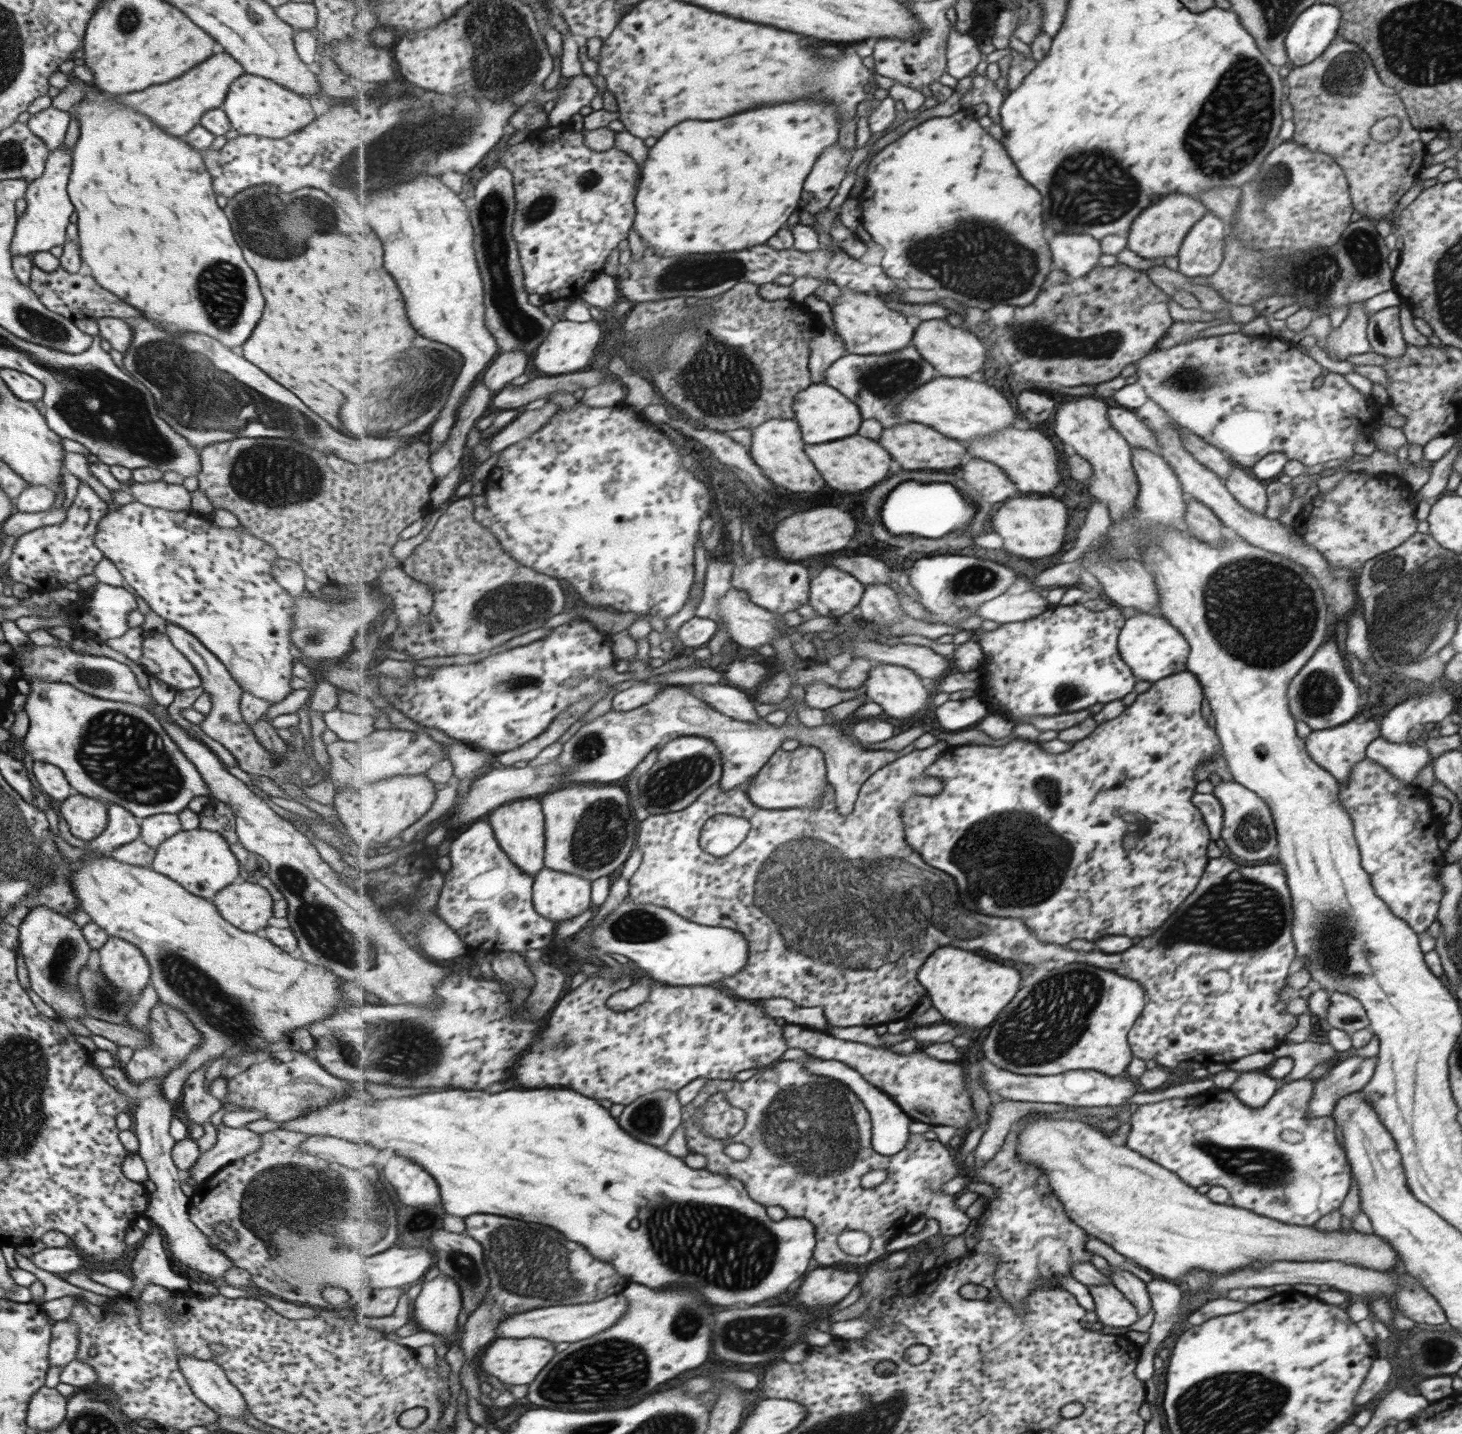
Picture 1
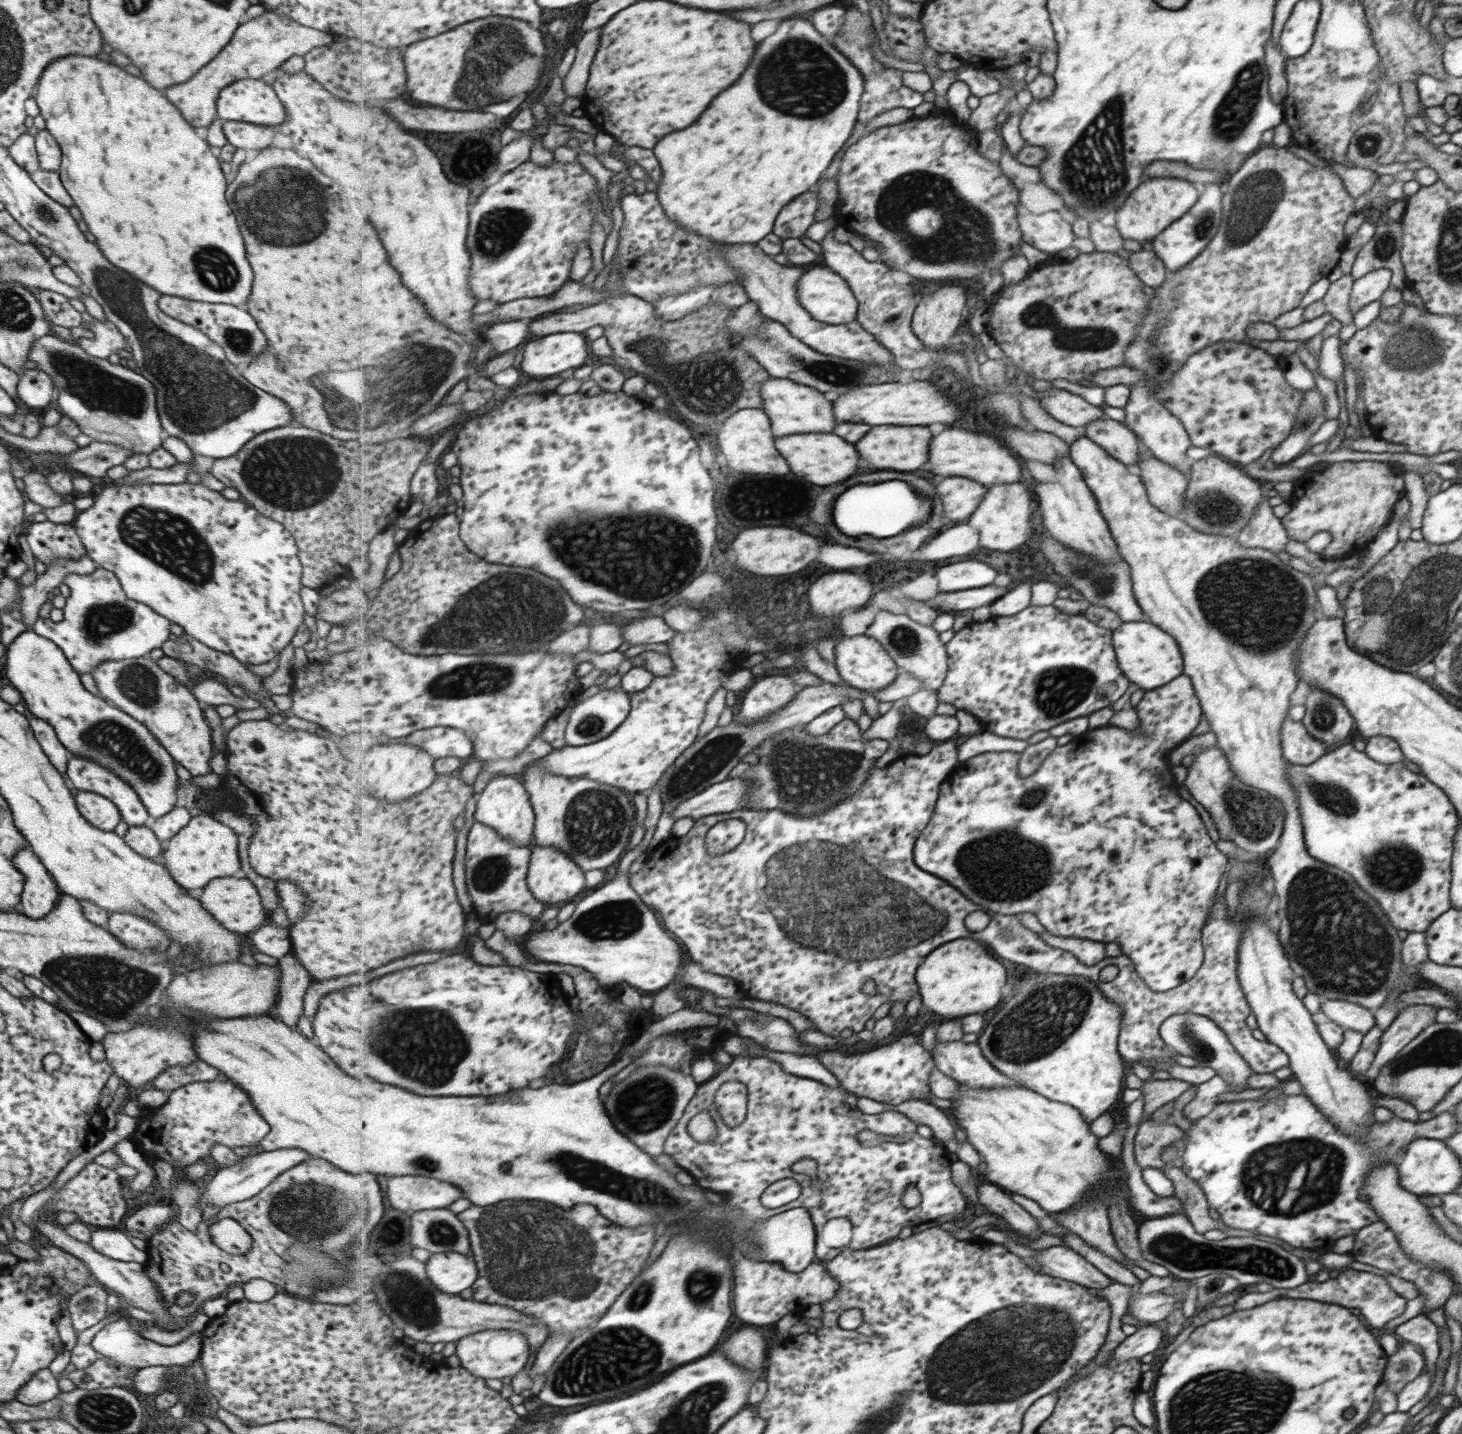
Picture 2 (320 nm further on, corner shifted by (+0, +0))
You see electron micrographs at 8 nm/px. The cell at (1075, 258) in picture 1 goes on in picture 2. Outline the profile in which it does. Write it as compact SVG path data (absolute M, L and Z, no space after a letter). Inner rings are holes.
M1019 204L1019 221L1023 241L1044 252L1048 256L1067 250L1075 237L1071 232L1069 218L1063 218L1058 212L1049 211L1041 214L1030 213L1023 205Z

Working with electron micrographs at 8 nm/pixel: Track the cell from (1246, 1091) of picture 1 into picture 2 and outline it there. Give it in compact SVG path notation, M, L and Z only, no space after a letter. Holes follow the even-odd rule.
M1191 1013L1172 1015L1164 1021L1159 1030L1160 1037L1171 1051L1193 1058L1197 1065L1215 1070L1217 1076L1229 1084L1229 1092L1239 1093L1248 1088L1246 1080L1249 1075L1253 1074L1252 1070L1241 1055L1237 1054L1224 1032L1211 1022L1211 1019Z

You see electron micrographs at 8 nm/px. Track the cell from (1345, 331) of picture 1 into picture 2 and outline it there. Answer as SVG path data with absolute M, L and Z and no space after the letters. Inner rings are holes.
M1378 268L1367 272L1361 278L1357 278L1352 283L1352 289L1349 295L1348 305L1353 315L1360 308L1363 308L1369 302L1378 300L1382 292L1392 283L1391 271L1387 268Z

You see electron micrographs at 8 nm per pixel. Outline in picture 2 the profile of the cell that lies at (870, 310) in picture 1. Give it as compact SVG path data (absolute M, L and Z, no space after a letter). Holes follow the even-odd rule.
M811 267L799 283L799 301L819 322L848 325L857 321L860 302L849 283L829 267Z

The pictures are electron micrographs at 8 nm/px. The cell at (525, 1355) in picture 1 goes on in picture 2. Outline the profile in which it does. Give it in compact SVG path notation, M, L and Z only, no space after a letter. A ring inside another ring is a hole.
M515 1329L487 1330L470 1334L455 1342L455 1354L460 1358L461 1364L474 1375L481 1378L505 1378L517 1376L531 1358L532 1347L527 1336Z

